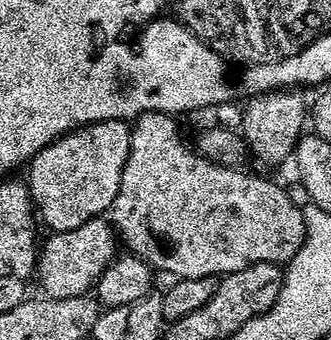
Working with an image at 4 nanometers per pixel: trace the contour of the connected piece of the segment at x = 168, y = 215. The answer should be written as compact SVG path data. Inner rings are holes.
M144 112L137 116L136 120L129 126L130 140L134 142L134 157L128 155L127 161L130 163L130 169L123 167L123 173L126 174L126 189L134 189L134 197L138 197L138 209L146 209L150 213L150 225L158 229L158 233L166 233L164 238L170 238L170 241L178 241L178 257L182 257L182 269L186 273L203 273L205 277L214 277L215 275L225 275L235 273L236 270L244 268L251 261L273 261L281 262L282 255L286 252L293 254L296 251L296 237L306 235L306 227L303 224L304 213L301 208L295 207L287 197L285 192L280 193L276 186L266 177L257 177L254 173L249 173L245 167L224 166L220 162L210 161L202 153L191 150L182 142L182 137L178 134L178 125L173 116L168 112Z

